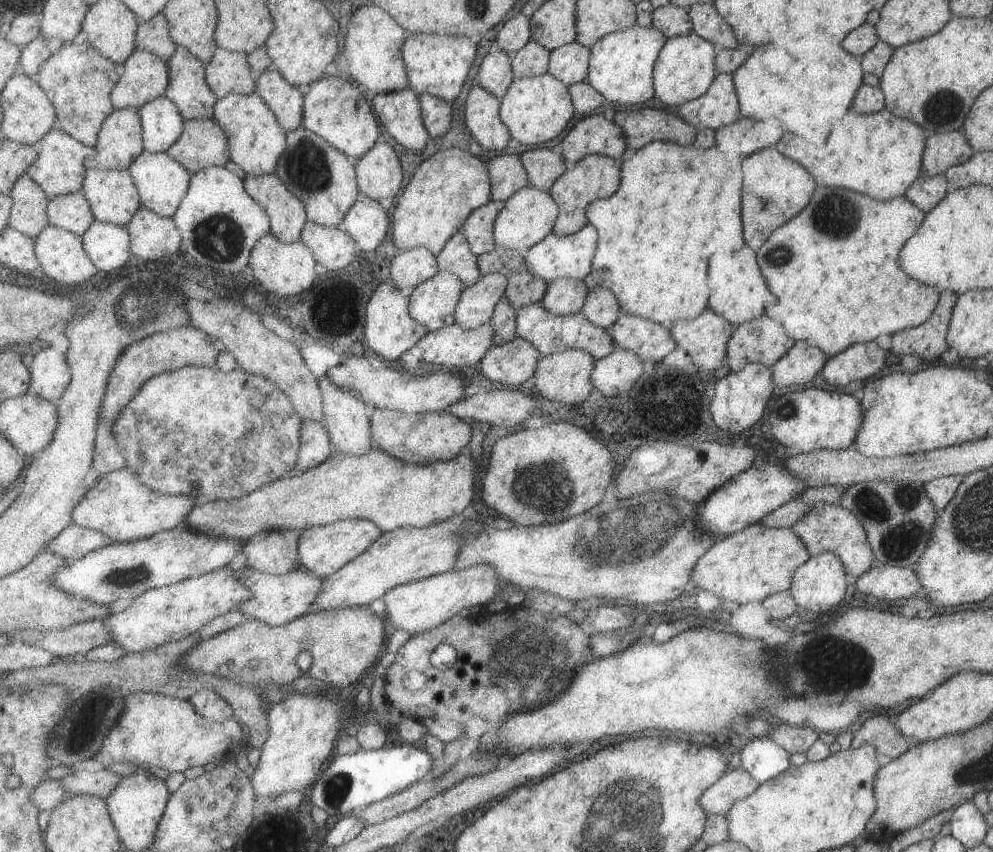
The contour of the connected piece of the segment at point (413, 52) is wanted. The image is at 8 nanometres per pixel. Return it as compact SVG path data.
M410 33L403 54L412 88L419 95L430 94L452 103L463 92L477 52L477 41L472 37Z

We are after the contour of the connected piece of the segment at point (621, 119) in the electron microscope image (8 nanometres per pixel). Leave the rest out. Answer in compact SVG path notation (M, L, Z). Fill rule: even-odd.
M640 106L614 112L612 121L625 132L628 152L641 149L653 141L693 145L697 131L679 115Z

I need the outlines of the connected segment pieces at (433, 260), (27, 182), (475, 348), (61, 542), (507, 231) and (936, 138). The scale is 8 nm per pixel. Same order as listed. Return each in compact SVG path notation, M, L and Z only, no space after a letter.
M427 247L400 251L391 260L390 270L394 285L410 297L417 286L433 278L440 271L438 255Z
M25 173L15 183L10 195L14 198L10 226L37 238L50 224L48 206L51 200L46 190Z
M455 322L437 332L427 333L427 336L417 342L416 346L423 350L422 360L437 365L439 369L465 368L465 366L478 369L485 354L494 344L494 336L495 325L493 322L485 323L483 326L471 330L467 330Z
M73 523L63 530L54 541L47 544L47 550L59 554L61 558L65 558L69 562L75 562L93 550L99 550L111 543L113 540L109 540L98 530Z
M529 184L515 193L507 206L495 220L495 240L498 246L517 250L521 256L527 256L529 250L553 233L559 218L559 203L555 202L550 192L539 190L539 187Z
M962 130L927 135L921 160L921 175L944 174L947 168L967 162L972 148Z

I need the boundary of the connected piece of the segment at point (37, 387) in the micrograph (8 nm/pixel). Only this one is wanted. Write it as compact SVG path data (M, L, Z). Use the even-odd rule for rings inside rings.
M47 346L29 361L29 367L31 371L29 393L37 393L54 403L59 402L73 380L66 353L56 347Z

